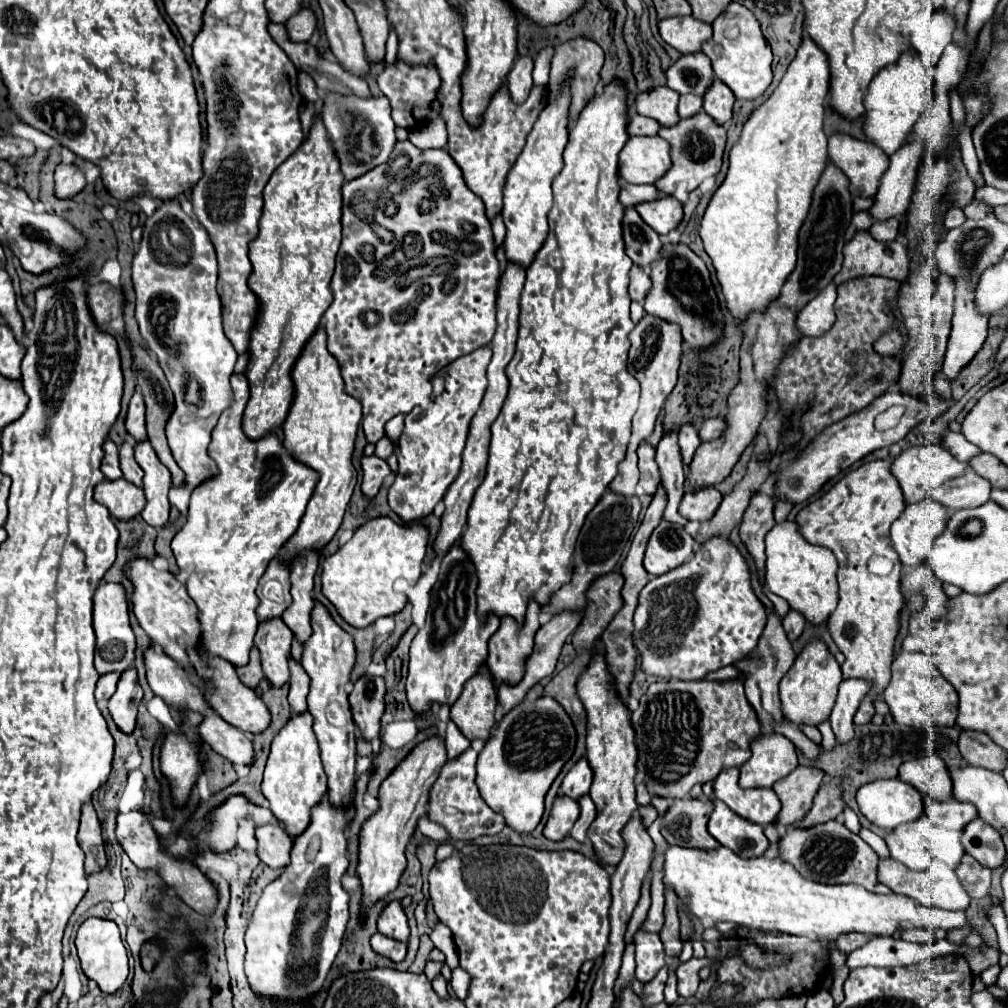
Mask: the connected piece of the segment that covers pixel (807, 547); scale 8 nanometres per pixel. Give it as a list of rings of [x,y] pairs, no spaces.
[[[782,522],[766,536],[766,586],[772,594],[784,598],[792,610],[800,612],[806,622],[820,626],[838,606],[834,554],[804,542],[796,522]]]

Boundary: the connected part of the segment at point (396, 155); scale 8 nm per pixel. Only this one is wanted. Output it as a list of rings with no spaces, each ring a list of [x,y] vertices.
[[[398,142],[392,150],[388,162],[372,168],[368,174],[344,184],[342,188],[342,244],[336,258],[336,270],[332,276],[332,294],[334,300],[326,314],[322,316],[322,328],[328,336],[328,352],[338,360],[342,378],[346,382],[346,394],[354,396],[362,404],[362,428],[366,434],[366,440],[370,444],[376,444],[384,436],[384,424],[394,418],[396,414],[408,416],[410,410],[416,410],[420,406],[426,406],[426,402],[434,402],[431,399],[432,390],[426,392],[425,387],[432,389],[432,376],[438,374],[442,368],[452,364],[456,358],[474,352],[476,348],[488,346],[492,342],[492,336],[496,332],[496,280],[498,280],[498,260],[494,254],[494,238],[490,222],[484,214],[484,204],[468,186],[464,186],[464,180],[460,178],[460,168],[456,162],[452,162],[452,156],[446,150],[420,150],[412,142]]]

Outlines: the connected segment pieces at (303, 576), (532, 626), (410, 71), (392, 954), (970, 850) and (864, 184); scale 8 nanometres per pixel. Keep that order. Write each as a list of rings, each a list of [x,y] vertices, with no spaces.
[[[318,552],[302,554],[300,558],[296,558],[290,570],[292,604],[284,610],[282,620],[294,632],[300,644],[304,644],[312,636],[312,626],[310,626],[310,614],[314,608],[312,586],[318,568],[318,556],[320,556]]]
[[[532,602],[532,606],[528,606],[524,630],[520,630],[520,626],[516,626],[516,622],[512,622],[512,618],[502,618],[498,632],[490,638],[490,642],[488,642],[490,654],[488,654],[486,666],[488,666],[488,672],[492,674],[492,680],[494,680],[494,686],[496,686],[496,688],[502,686],[502,684],[516,686],[516,684],[522,680],[526,660],[528,660],[530,654],[532,654],[534,634],[536,634],[536,630],[540,628],[538,614],[540,614],[540,606],[536,606],[536,602]]]
[[[396,58],[390,66],[386,64],[384,70],[376,76],[376,82],[382,94],[390,100],[392,118],[396,126],[406,128],[406,130],[412,130],[426,122],[430,114],[430,106],[438,98],[438,90],[440,90],[440,74],[436,72],[434,64],[410,64],[408,66],[400,58]]]
[[[376,932],[376,934],[370,938],[370,944],[372,944],[372,948],[374,948],[378,954],[382,954],[382,956],[394,960],[394,962],[402,962],[404,956],[406,956],[406,944],[404,944],[404,942],[392,940],[392,938],[388,938],[388,936],[380,934],[380,932]]]
[[[980,818],[964,826],[960,842],[964,852],[976,858],[986,868],[998,868],[1006,860],[1006,848],[1000,832],[986,822],[980,822]]]
[[[834,134],[828,140],[830,160],[850,180],[850,194],[872,198],[878,190],[880,178],[888,168],[888,156],[878,146],[864,144],[846,134]]]

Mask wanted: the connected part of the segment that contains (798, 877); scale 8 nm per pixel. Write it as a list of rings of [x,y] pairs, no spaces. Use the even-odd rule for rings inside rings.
[[[668,846],[666,850],[666,864],[664,864],[664,884],[672,886],[680,900],[686,902],[688,910],[698,918],[710,918],[714,922],[736,922],[738,926],[760,928],[760,930],[776,930],[794,936],[808,936],[808,938],[838,938],[840,934],[848,932],[862,932],[874,936],[894,936],[896,930],[914,930],[924,928],[930,932],[936,930],[964,930],[968,926],[968,918],[964,910],[942,910],[942,908],[926,908],[910,898],[896,896],[896,894],[874,894],[868,892],[864,886],[858,884],[820,884],[814,880],[804,878],[792,864],[780,858],[740,858],[732,850],[720,846],[718,850],[696,850],[696,848],[680,848]]]

